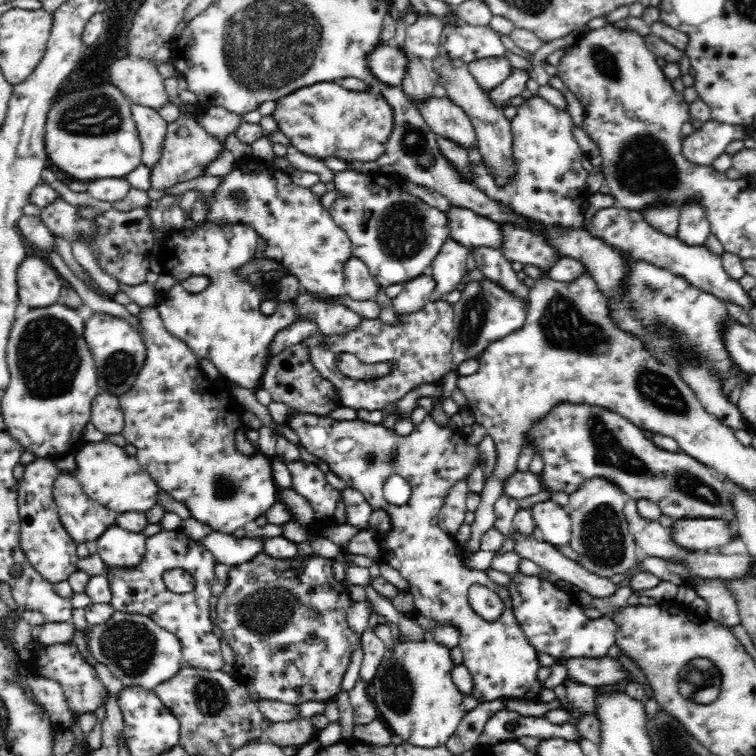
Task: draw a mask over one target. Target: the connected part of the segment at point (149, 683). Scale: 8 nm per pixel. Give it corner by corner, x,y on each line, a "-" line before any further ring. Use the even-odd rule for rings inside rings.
115,611
106,624
93,626
88,647
98,663
106,666
124,688
154,691
158,684
172,680
185,666
178,637
144,615

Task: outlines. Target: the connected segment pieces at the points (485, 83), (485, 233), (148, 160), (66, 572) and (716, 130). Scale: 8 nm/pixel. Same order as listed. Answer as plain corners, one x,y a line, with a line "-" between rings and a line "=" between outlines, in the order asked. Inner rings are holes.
507,57
481,58
467,64
470,75
482,90
493,90
503,84
515,72
=
452,206
446,214
450,223
451,240
465,246
469,251
472,248
492,248
500,250
504,244
502,227
492,219
476,214
469,208
=
133,104
132,113
143,148
141,164
152,171
162,158
167,130
166,120
163,120
156,110
140,105
=
37,457
25,465
22,478
18,482
18,506
21,517
21,546
30,565
52,585
68,581
72,573
77,572
79,562
77,546
70,534
62,527
58,507
53,497
54,482
58,476
58,467
51,458
=
710,120
692,136
683,139
681,153
694,166
713,166
714,160
725,152
733,140
749,138
740,125
718,123

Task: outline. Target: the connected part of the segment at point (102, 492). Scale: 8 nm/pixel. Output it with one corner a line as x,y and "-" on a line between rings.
108,440
83,442
75,450
75,454
75,477
84,492
102,506
115,510
118,514
145,513
156,506
160,486
150,473
142,469
137,457
126,453
124,447
114,445

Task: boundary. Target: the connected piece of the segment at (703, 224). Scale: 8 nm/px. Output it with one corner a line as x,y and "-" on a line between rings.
702,203
682,204
677,237
688,245
704,245
710,234
710,221

